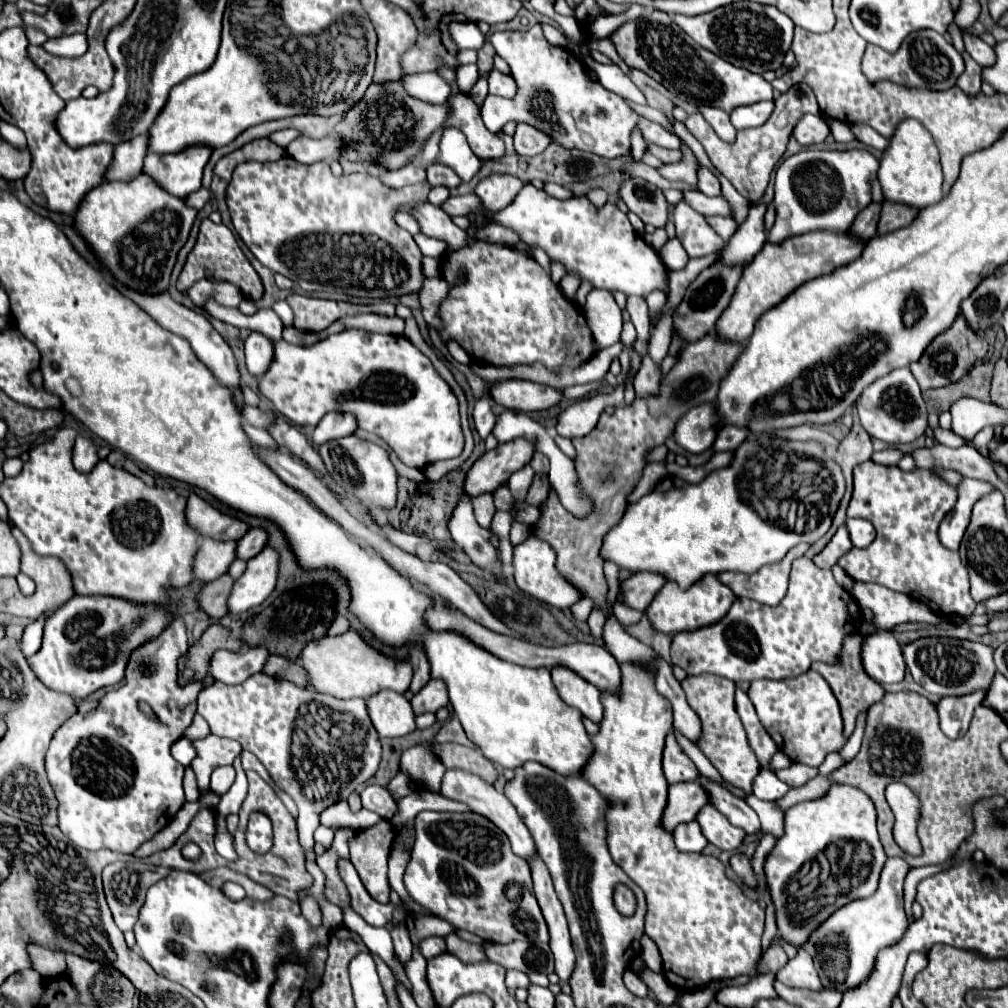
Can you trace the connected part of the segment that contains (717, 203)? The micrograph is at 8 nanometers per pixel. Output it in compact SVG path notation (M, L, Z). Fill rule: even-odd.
M684 191L684 201L688 201L688 205L692 205L702 215L732 217L732 209L724 197L706 197L700 191Z

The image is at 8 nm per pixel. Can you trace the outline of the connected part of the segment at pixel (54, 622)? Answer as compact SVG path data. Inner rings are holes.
M74 595L46 617L42 647L36 655L28 657L28 665L48 689L82 701L100 687L120 683L128 653L140 641L148 641L152 633L160 633L164 625L168 625L164 609L136 609L136 605L116 601L116 597Z

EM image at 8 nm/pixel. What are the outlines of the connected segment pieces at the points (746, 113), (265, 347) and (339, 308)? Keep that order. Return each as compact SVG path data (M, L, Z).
M758 101L752 105L736 107L730 113L730 119L736 129L750 129L768 121L768 117L772 115L772 109L774 109L774 101Z
M250 333L250 337L244 343L244 353L246 353L246 367L256 379L260 379L264 375L264 369L270 369L274 361L272 343L260 333Z
M296 293L288 295L288 305L294 311L294 327L306 333L318 333L330 327L334 321L346 315L358 313L380 313L380 315L394 315L394 303L380 303L380 305L354 305L344 301L324 301L302 297Z

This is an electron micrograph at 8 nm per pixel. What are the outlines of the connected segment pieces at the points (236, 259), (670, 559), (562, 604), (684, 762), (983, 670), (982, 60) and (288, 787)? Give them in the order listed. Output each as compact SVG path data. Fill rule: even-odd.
M204 219L200 223L200 235L198 241L194 245L194 249L188 255L188 261L178 277L178 291L188 291L196 281L200 279L220 279L220 281L228 281L232 285L236 285L246 299L250 301L258 301L264 295L264 285L258 277L258 273L254 271L254 267L250 265L250 261L246 259L246 255L242 253L236 237L232 235L232 231L226 225L216 225L210 219Z
M744 441L734 455L734 461L726 469L712 471L702 483L688 485L688 491L678 487L674 475L668 475L658 483L658 487L644 495L640 501L632 503L618 525L614 525L602 541L600 557L604 561L616 563L620 569L630 573L650 571L662 575L666 581L678 583L680 589L688 589L692 581L698 581L706 573L722 571L742 571L754 573L764 565L772 565L784 559L784 555L798 543L818 541L832 524L832 517L838 509L838 501L844 496L844 479L838 465L826 459L822 445L818 441L790 441L786 443L786 453L798 457L810 457L824 461L832 479L836 481L836 493L828 500L829 516L824 517L818 526L803 533L775 527L762 521L762 518L746 501L742 501L738 488L740 472L745 463L756 455L760 445L756 441Z
M528 537L524 543L514 547L514 557L512 557L514 581L524 593L532 595L534 599L538 599L546 605L552 605L552 607L566 609L582 597L580 597L580 593L576 593L576 589L572 589L572 585L568 585L568 581L564 577L560 577L560 573L556 573L554 561L556 561L556 553L546 541L540 541L536 537Z
M668 733L666 747L664 747L664 777L668 783L680 783L680 781L694 781L698 779L696 765L688 759L688 755L680 749L674 735Z
M926 637L908 643L902 651L914 681L920 683L928 693L934 693L938 697L962 697L978 689L988 689L996 673L992 661L992 647L976 641L962 641L952 637Z
M962 33L964 35L964 45L966 45L966 51L970 53L970 57L978 63L978 65L992 65L994 61L994 51L990 45L986 45L980 37L972 35L972 33Z
M256 673L250 675L240 685L214 683L202 689L198 695L198 713L208 721L210 731L214 735L236 739L242 745L242 749L254 753L260 759L260 763L266 767L278 789L286 791L294 799L302 817L302 849L306 855L314 851L314 847L310 847L314 841L306 837L310 837L314 829L320 825L320 813L338 801L346 801L350 793L356 791L356 787L364 785L378 771L380 765L380 757L382 757L380 739L368 719L366 703L360 699L340 701L328 695L320 695L312 689L292 685L290 681ZM310 703L316 703L316 713L312 715L308 711ZM316 721L324 729L324 731L320 729L318 735L314 733Z

